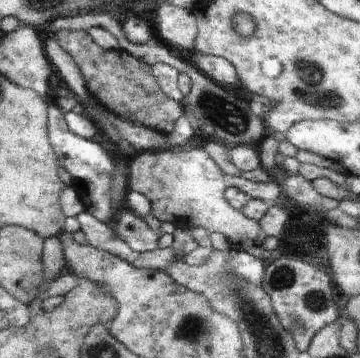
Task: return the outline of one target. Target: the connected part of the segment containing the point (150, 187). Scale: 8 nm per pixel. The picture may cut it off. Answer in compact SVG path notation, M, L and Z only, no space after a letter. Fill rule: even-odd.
M181 145L140 152L129 159L128 189L145 195L152 203L152 214L161 222L165 215L173 215L181 221L193 221L193 225L202 226L209 232L223 233L234 251L246 252L249 247L257 245L257 237L262 232L260 222L245 217L227 203L224 191L229 183L225 174L205 151L185 148L185 145ZM195 217L201 223L195 221Z

